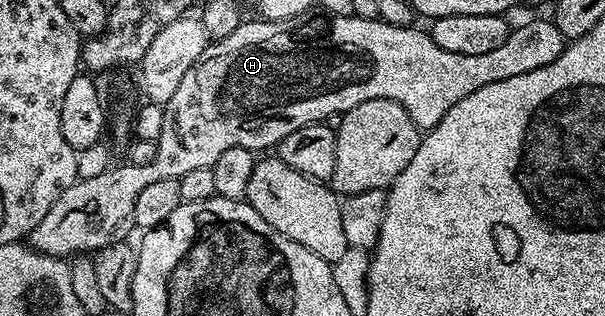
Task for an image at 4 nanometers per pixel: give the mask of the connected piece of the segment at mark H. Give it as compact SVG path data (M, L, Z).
M322 16L300 23L245 19L239 27L235 27L230 37L212 42L191 71L183 75L175 95L171 95L163 107L163 131L156 141L155 159L146 165L122 163L118 169L117 166L110 167L103 171L103 175L95 175L95 179L79 179L67 187L67 191L55 199L55 207L39 219L39 227L29 233L28 244L38 253L62 259L96 254L97 250L126 240L130 236L128 233L134 232L135 203L143 187L149 183L159 183L159 179L177 179L199 167L211 169L223 151L235 147L250 151L272 150L280 141L287 139L291 131L328 122L359 103L367 103L367 99L391 99L399 103L399 107L411 115L418 129L428 131L440 123L443 115L447 115L459 99L467 99L471 91L479 91L479 87L487 87L487 83L503 83L503 79L527 75L527 71L547 67L559 59L567 44L567 38L561 34L559 27L555 27L552 20L545 19L529 21L518 29L517 26L510 28L507 43L496 51L487 51L483 55L451 55L451 51L443 51L443 47L439 47L439 43L435 43L424 28L393 26L377 17Z

